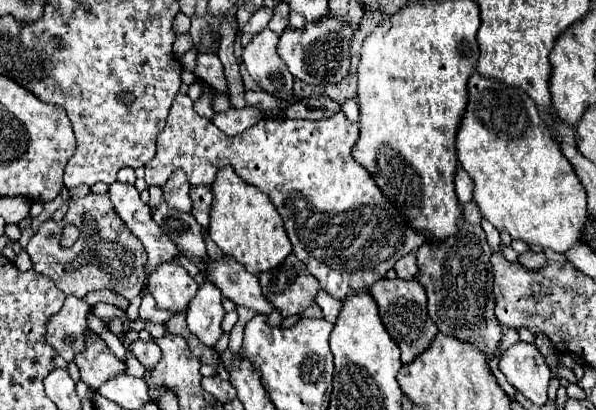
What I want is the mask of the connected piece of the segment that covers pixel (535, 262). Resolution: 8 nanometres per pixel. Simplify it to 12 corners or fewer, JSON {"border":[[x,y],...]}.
{"border":[[529,251],[519,255],[519,263],[529,271],[547,265],[545,253]]}

